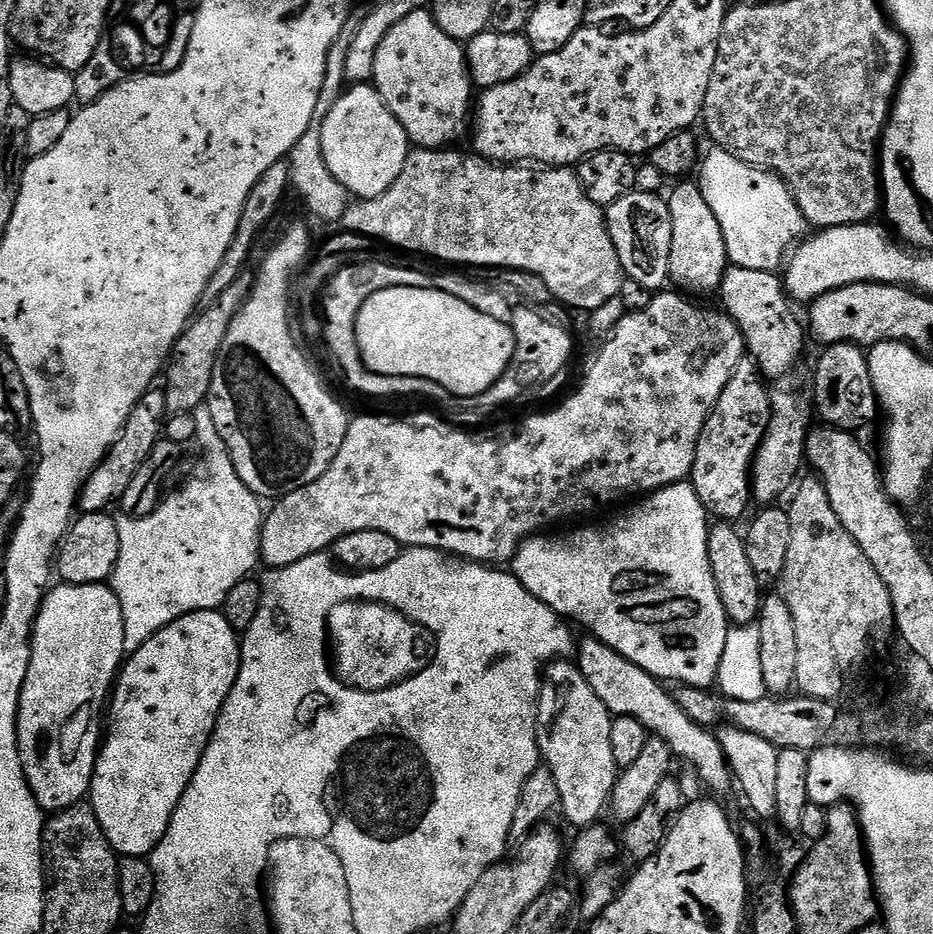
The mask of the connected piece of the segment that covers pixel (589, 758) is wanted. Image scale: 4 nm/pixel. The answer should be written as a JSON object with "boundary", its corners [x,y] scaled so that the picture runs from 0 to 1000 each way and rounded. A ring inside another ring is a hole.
{"boundary":[[[599,707],[585,714],[574,756],[576,792],[580,813],[598,842],[600,867],[618,887],[633,885],[642,879],[665,827],[656,805],[657,770],[616,710]]]}

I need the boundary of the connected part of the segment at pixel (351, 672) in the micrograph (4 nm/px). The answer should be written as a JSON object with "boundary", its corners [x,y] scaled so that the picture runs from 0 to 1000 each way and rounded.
{"boundary":[[[395,643],[364,646],[352,660],[356,715],[364,731],[388,741],[420,737],[456,715],[461,690],[447,669],[416,648]]]}

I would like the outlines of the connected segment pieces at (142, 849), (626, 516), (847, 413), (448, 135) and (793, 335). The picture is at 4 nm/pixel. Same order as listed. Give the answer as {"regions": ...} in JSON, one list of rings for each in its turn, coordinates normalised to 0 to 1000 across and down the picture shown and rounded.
{"regions":[[[[217,653],[215,655],[205,655],[186,666],[182,666],[182,670],[169,675],[146,699],[138,701],[134,706],[126,721],[122,740],[118,745],[118,766],[114,771],[114,787],[110,789],[105,802],[103,823],[99,830],[99,846],[96,849],[96,860],[101,872],[114,893],[118,906],[130,918],[162,918],[163,912],[169,906],[169,901],[174,901],[174,897],[182,884],[182,876],[186,876],[186,867],[191,867],[191,859],[195,859],[195,850],[199,850],[199,846],[217,816],[221,799],[232,781],[238,756],[242,752],[242,747],[257,721],[258,688],[258,682],[249,673],[247,666],[242,666],[239,654],[226,655],[225,653]]],[[[737,516],[718,518],[715,522],[706,522],[704,527],[698,528],[689,532],[689,534],[687,534],[685,537],[678,540],[682,541],[680,541],[678,544],[674,546],[674,548],[667,549],[666,552],[661,555],[661,557],[656,557],[653,559],[653,561],[645,562],[644,565],[622,565],[618,567],[618,570],[611,571],[610,574],[587,574],[592,572],[576,572],[563,578],[562,581],[558,582],[557,587],[553,590],[552,595],[550,595],[547,601],[547,611],[550,617],[554,617],[555,620],[557,620],[559,627],[564,631],[565,634],[576,638],[577,641],[579,641],[583,647],[588,647],[588,649],[591,649],[595,655],[600,656],[601,661],[608,662],[610,665],[618,664],[620,667],[627,668],[627,670],[630,671],[629,676],[633,678],[633,680],[638,681],[640,685],[644,685],[644,687],[650,692],[654,692],[656,695],[658,695],[659,698],[667,700],[672,707],[680,709],[685,715],[692,717],[699,724],[702,724],[704,728],[708,730],[717,730],[716,728],[726,728],[722,730],[729,734],[737,733],[742,737],[758,739],[762,738],[767,731],[767,718],[774,709],[774,696],[778,696],[778,683],[780,682],[782,676],[782,667],[780,665],[778,653],[775,652],[774,642],[771,640],[770,627],[766,625],[765,615],[762,610],[761,593],[758,591],[761,550],[757,545],[755,545],[752,537],[748,533],[748,529],[745,525],[743,525],[741,517]]],[[[890,368],[882,374],[879,387],[875,390],[875,428],[872,424],[872,437],[884,455],[889,458],[899,458],[901,464],[909,465],[925,454],[930,454],[941,445],[941,429],[937,409],[932,405],[932,392],[930,391],[931,378],[921,368]]],[[[462,12],[431,19],[409,41],[398,89],[446,158],[475,160],[503,132],[508,91],[501,77],[498,52],[494,44],[472,31]]],[[[785,285],[776,293],[770,317],[776,320],[775,333],[793,350],[801,380],[809,385],[816,399],[824,408],[847,401],[849,393],[856,388],[857,380],[862,377],[864,351],[859,344],[859,348],[853,344],[853,338],[849,335],[851,325],[837,297],[832,291]]]]}

